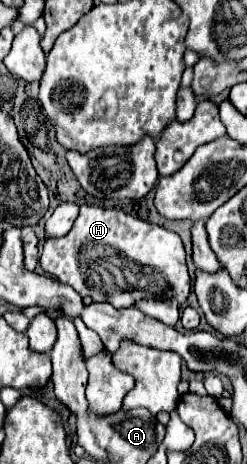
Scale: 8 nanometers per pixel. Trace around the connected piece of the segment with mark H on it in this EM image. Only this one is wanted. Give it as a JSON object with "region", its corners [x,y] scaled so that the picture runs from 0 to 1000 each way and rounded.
{"region":[[[332,442],[324,446],[324,463],[300,476],[300,489],[283,494],[275,506],[243,511],[243,515],[186,515],[178,519],[178,537],[162,550],[162,571],[178,584],[194,584],[202,593],[235,597],[251,610],[283,614],[300,627],[316,627],[332,640],[364,640],[372,649],[437,649],[462,662],[534,662],[559,644],[591,644],[591,640],[623,640],[623,644],[713,644],[729,657],[761,644],[769,631],[769,597],[761,597],[761,575],[753,575],[753,545],[745,545],[745,528],[729,519],[729,511],[664,489],[640,489],[623,481],[591,481],[575,472],[551,472],[486,450],[421,450],[421,446],[381,446],[381,442]]]}

